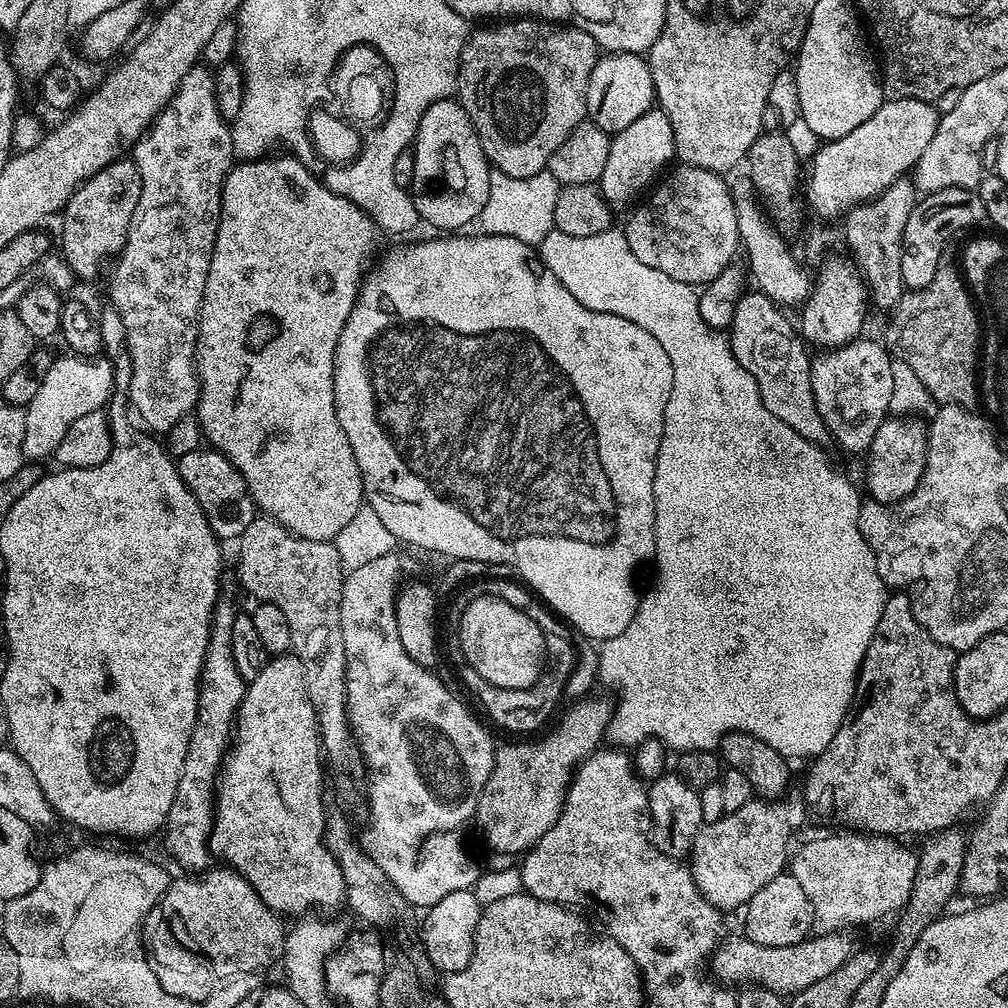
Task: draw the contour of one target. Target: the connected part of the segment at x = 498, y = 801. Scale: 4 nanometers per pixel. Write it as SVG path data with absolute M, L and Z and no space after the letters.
M611 699L580 700L549 736L529 739L529 744L504 744L495 749L490 778L484 784L474 817L484 831L485 842L494 851L527 853L554 826L576 769L601 747L613 711Z

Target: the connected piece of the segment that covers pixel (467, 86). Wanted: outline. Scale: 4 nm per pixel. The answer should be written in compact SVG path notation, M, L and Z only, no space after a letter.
M512 18L507 22L496 22L493 24L496 24L493 28L484 28L481 32L473 31L469 35L468 41L464 44L464 49L460 55L458 102L466 110L470 122L478 134L489 165L512 178L526 179L545 171L550 158L554 154L554 150L558 150L558 146L562 146L562 142L566 142L566 138L570 138L570 134L579 124L585 123L588 115L586 94L590 86L590 74L594 70L598 59L598 45L594 38L590 38L590 34L586 34L580 28L565 26L559 22L545 22L539 18Z

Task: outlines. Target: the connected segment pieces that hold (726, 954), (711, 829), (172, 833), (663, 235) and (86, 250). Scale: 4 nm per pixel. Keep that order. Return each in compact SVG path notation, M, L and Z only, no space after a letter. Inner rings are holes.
M848 930L823 932L809 935L808 939L790 946L762 946L747 938L725 939L712 954L710 972L712 968L711 975L724 986L759 986L779 996L791 998L806 990L806 986L814 986L814 982L822 982L822 978L834 974L838 966L852 957L852 935Z
M799 795L786 799L779 801L780 809L764 798L750 799L742 810L727 813L718 822L705 824L698 830L690 853L692 877L700 893L715 908L743 909L766 882L785 871L790 860L788 835L792 832L792 824L802 827L804 812L806 816L806 805Z
M217 599L216 608L212 611L208 649L200 671L196 725L190 738L190 750L186 750L182 778L178 778L176 797L170 806L166 831L163 833L164 840L168 843L169 854L184 867L184 870L204 870L209 867L208 839L212 833L216 795L214 781L226 759L230 737L234 732L236 713L240 711L240 704L244 701L246 691L246 681L238 674L232 653L232 627L234 618L238 615L238 608L224 599Z
M680 164L669 174L668 177L659 181L660 189L645 202L641 208L639 206L631 209L632 217L628 220L628 225L622 228L626 242L630 246L630 250L634 254L634 258L638 258L638 262L646 262L646 266L654 266L654 270L662 270L662 274L670 274L670 278L674 278L678 282L686 282L693 286L707 286L712 280L718 278L724 270L735 261L738 256L738 249L741 247L740 231L738 230L738 204L732 201L732 196L728 193L728 188L724 185L725 177L723 175L711 172L710 170L702 170L698 166L690 166L689 164Z
M121 158L84 181L62 209L64 216L64 249L62 255L73 277L92 280L104 267L119 257L130 230L138 198L142 194L142 178L135 159Z

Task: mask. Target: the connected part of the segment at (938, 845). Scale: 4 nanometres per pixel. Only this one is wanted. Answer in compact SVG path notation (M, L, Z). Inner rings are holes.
M958 828L943 829L940 832L931 833L923 841L924 849L919 849L916 857L916 877L908 899L908 909L899 917L901 918L900 925L897 926L896 933L894 933L894 939L898 942L909 944L910 947L915 946L917 936L932 921L943 915L944 909L942 908L953 894L959 891L961 870L967 848L965 833L962 834L960 830Z

